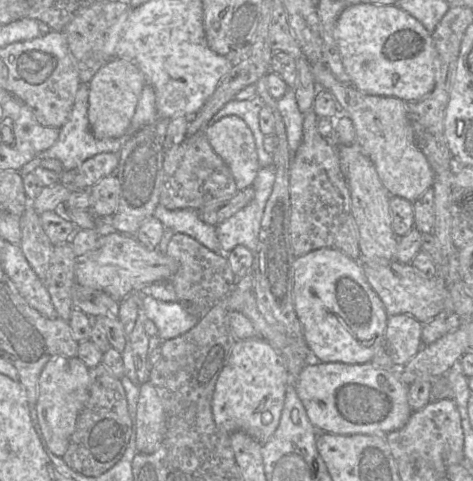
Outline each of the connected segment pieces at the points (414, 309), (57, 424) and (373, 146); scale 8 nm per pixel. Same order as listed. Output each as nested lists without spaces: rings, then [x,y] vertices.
[[[358,259],[356,261],[361,263],[366,281],[382,301],[389,317],[407,314],[424,324],[444,311],[447,287],[441,276],[427,277],[411,264],[404,264],[396,259],[391,261],[360,261]]]
[[[56,356],[44,366],[38,381],[36,414],[48,449],[58,457],[65,454],[76,421],[89,395],[89,368],[77,357]]]
[[[324,60],[312,64],[311,69],[318,87],[330,91],[340,111],[351,119],[355,129],[355,143],[372,161],[383,186],[391,196],[400,196],[413,203],[432,188],[435,174],[417,145],[407,115],[407,102],[392,96],[366,94],[353,84],[338,81]]]

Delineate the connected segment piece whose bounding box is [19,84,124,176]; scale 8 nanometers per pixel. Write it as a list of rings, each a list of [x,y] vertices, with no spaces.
[[[81,84],[77,90],[72,109],[69,113],[67,121],[59,128],[59,135],[55,143],[47,150],[36,155],[32,160],[26,163],[19,172],[24,176],[27,173],[33,172],[37,167],[41,166],[44,159],[53,158],[62,163],[64,170],[76,169],[85,160],[97,154],[104,152],[118,153],[124,138],[107,138],[97,139],[90,130],[88,119],[88,84]]]

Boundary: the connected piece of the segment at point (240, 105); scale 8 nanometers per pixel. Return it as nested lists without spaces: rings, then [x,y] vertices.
[[[258,95],[247,100],[232,99],[227,102],[211,120],[212,123],[229,115],[235,115],[242,118],[253,134],[260,167],[266,167],[272,164],[271,155],[269,155],[263,147],[265,135],[261,131],[259,124],[259,112],[264,105],[264,101]]]

